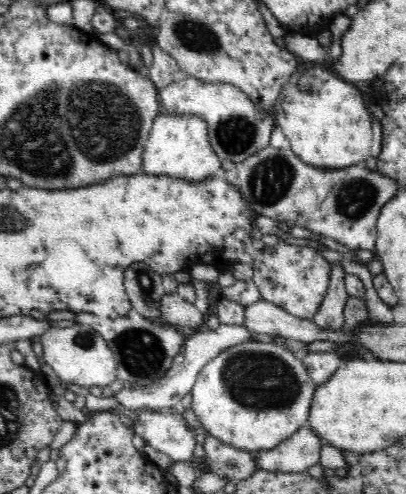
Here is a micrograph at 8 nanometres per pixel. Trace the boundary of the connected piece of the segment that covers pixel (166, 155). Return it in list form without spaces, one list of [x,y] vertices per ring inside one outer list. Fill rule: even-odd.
[[[162,109],[154,117],[148,141],[142,151],[143,171],[150,175],[165,175],[188,181],[204,181],[220,173],[221,159],[212,149],[207,123],[197,115],[163,113]]]

